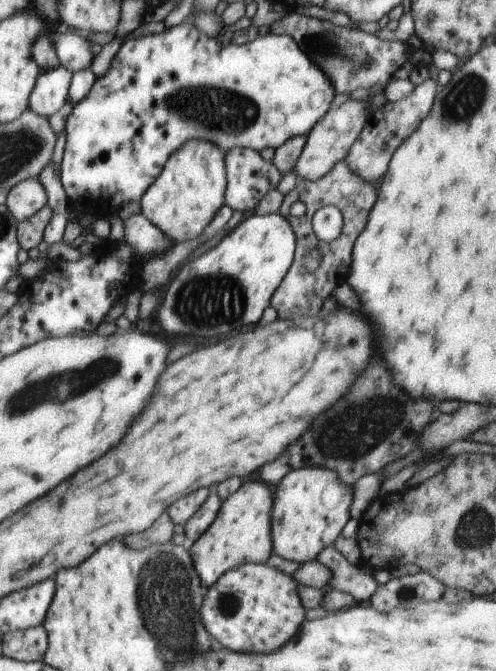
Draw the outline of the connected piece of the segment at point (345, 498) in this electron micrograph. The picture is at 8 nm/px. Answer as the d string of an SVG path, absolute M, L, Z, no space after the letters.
M306 466L292 470L276 488L272 503L273 554L290 562L307 563L334 541L350 520L354 484L344 484L338 474L324 466Z

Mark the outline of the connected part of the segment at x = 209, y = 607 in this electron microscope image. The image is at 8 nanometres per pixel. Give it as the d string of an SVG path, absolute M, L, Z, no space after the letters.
M244 563L226 570L207 588L201 609L212 638L234 652L270 654L280 650L300 632L306 616L297 585L292 576L262 563Z

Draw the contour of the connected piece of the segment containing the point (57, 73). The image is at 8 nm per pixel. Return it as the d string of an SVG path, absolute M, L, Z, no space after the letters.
M62 65L54 70L40 69L28 109L43 117L56 114L66 104L72 77L73 72Z

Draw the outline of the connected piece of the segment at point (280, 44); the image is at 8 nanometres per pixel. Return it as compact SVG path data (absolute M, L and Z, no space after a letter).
M188 17L180 24L170 27L160 34L150 34L150 36L123 42L116 56L114 56L108 72L102 78L97 78L94 86L88 92L88 96L84 96L76 106L73 106L65 124L66 145L61 164L61 183L69 198L70 207L78 212L84 215L107 215L118 212L122 202L140 202L140 198L155 184L156 178L160 176L164 164L168 162L173 151L192 141L192 138L194 140L210 140L225 152L232 150L234 146L238 146L238 148L250 147L257 151L264 150L264 148L276 150L291 138L307 136L330 110L334 96L336 96L336 90L334 90L330 78L324 74L324 70L320 66L316 66L308 58L307 53L300 50L298 43L288 34L268 34L256 37L254 41L246 44L234 44L230 41L227 46L220 46L215 38L210 38L210 36L206 36L206 34L197 30L193 18Z

